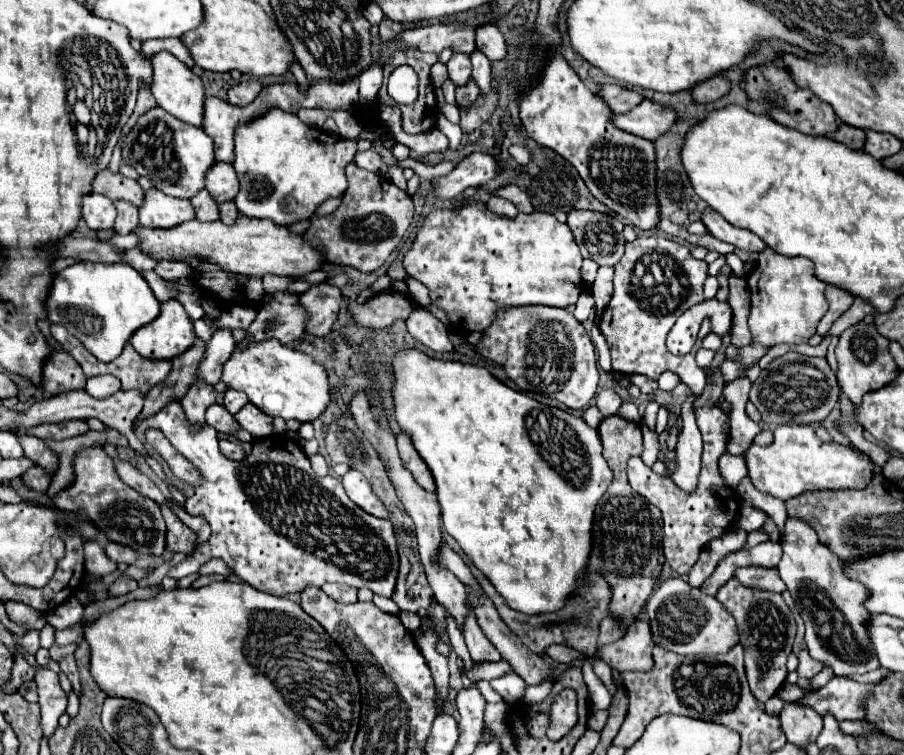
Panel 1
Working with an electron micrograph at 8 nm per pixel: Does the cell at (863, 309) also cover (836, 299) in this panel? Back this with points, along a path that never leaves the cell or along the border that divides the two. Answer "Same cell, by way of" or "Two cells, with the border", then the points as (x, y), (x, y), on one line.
Two cells, with the border (828, 335), (829, 330), (832, 328), (832, 325), (852, 306), (852, 303), (855, 301), (855, 298)

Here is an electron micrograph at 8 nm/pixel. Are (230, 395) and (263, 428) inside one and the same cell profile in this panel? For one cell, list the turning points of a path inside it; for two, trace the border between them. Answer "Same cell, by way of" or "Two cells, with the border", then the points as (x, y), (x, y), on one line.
Two cells, with the border (234, 416), (236, 415), (236, 413), (238, 413), (238, 411), (242, 410), (242, 407), (244, 407), (244, 405), (247, 405), (249, 402)

